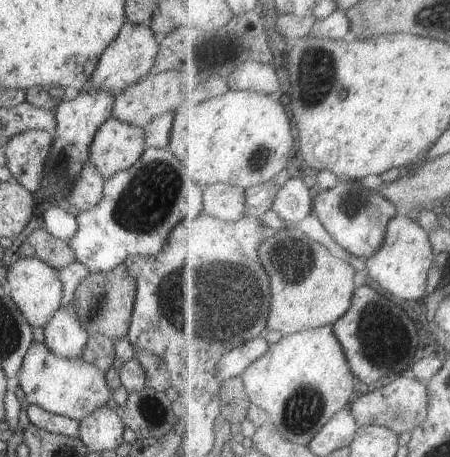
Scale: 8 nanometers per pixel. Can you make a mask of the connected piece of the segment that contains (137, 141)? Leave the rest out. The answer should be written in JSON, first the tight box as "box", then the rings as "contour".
{"box":[88,117,145,178],"contour":[[[111,117],[97,129],[89,148],[88,161],[107,178],[117,171],[129,169],[145,148],[144,128]]]}

